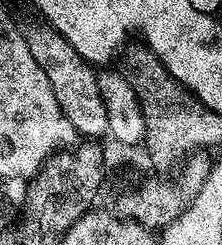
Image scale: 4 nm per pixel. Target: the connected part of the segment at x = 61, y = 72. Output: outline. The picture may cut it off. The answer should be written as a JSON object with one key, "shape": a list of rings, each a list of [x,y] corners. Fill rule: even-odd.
{"shape":[[[49,25],[41,26],[25,32],[26,44],[32,57],[36,57],[36,65],[44,69],[44,77],[48,77],[48,85],[52,85],[56,101],[60,101],[64,117],[68,117],[79,136],[90,141],[101,140],[108,132],[108,113],[104,109],[104,100],[100,97],[100,85],[95,68],[82,60],[68,45],[68,41],[64,41],[61,33]]]}

